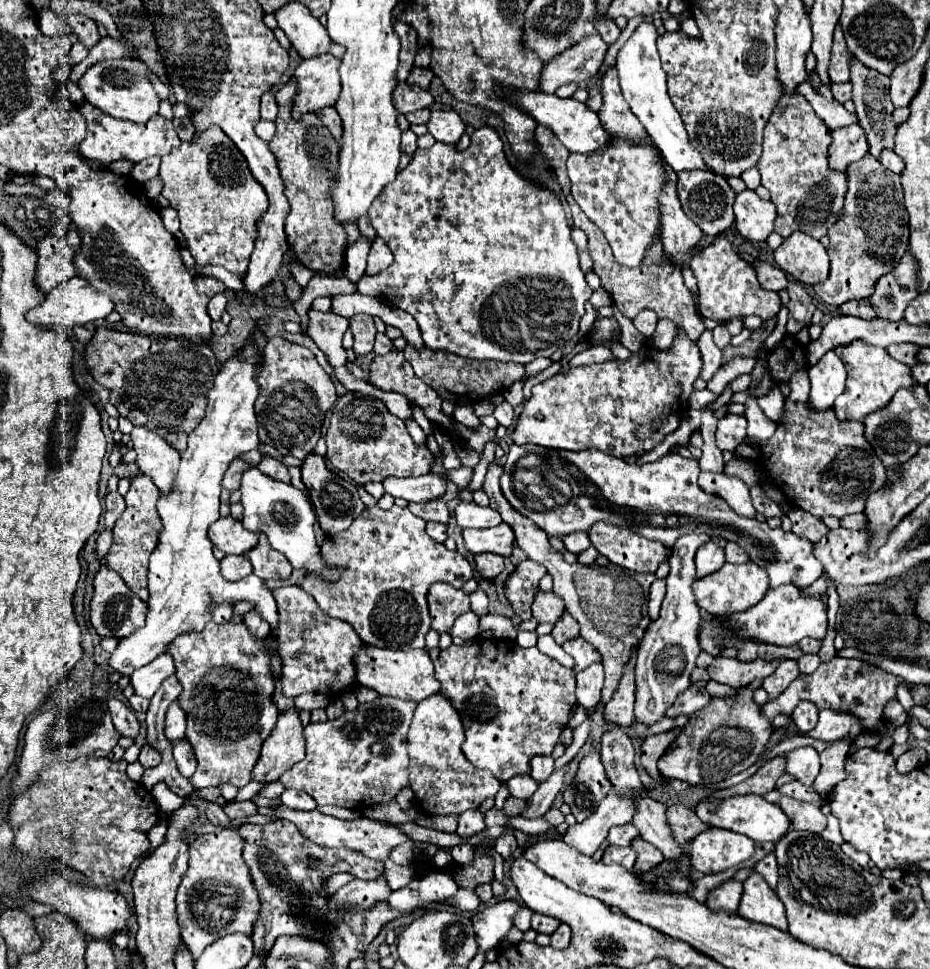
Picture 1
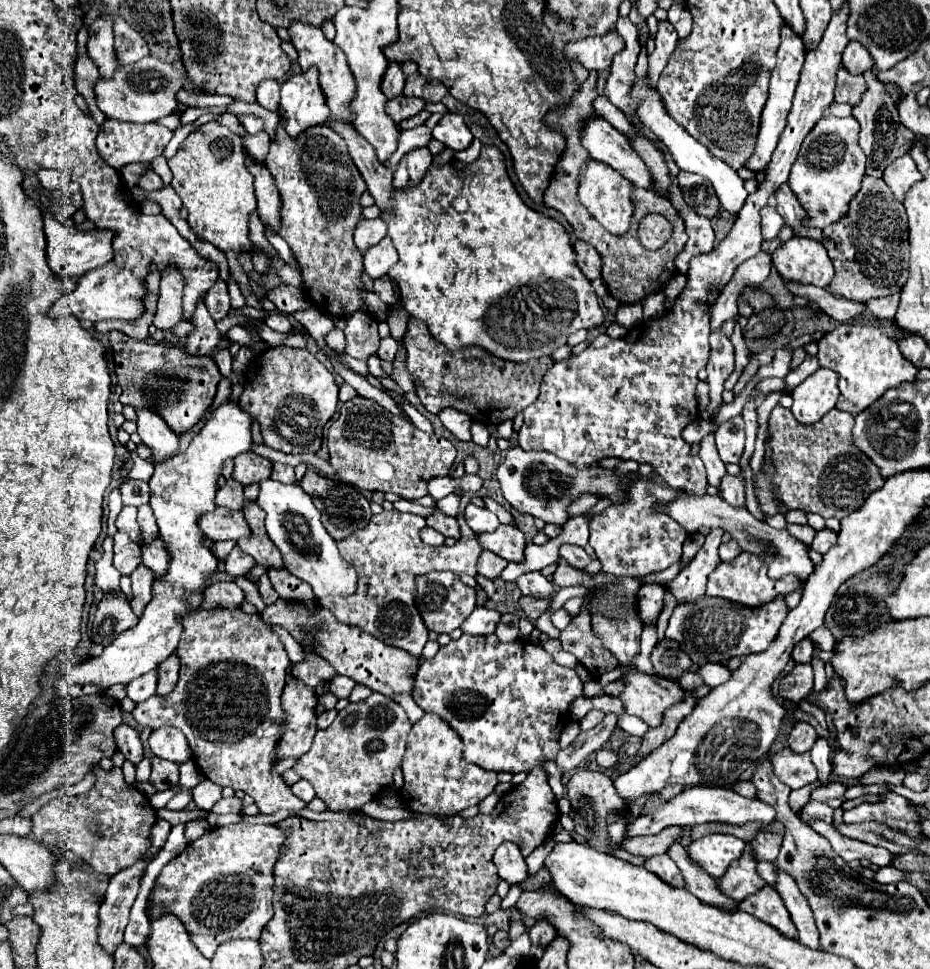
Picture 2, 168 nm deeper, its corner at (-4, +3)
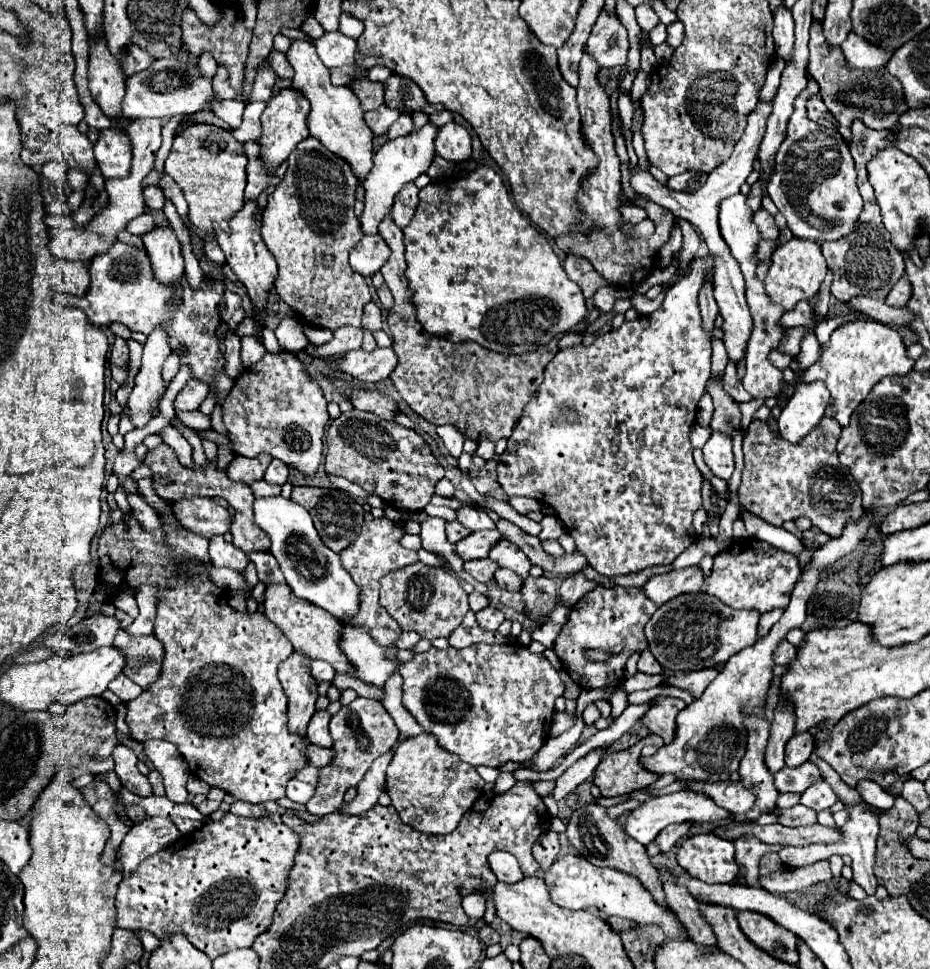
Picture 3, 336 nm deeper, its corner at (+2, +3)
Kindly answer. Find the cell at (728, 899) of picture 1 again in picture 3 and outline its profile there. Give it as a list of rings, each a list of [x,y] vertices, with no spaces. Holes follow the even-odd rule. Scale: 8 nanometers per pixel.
[[[738,838],[734,840],[736,846],[736,864],[740,868],[738,876],[736,876],[736,884],[740,880],[744,880],[744,884],[756,888],[760,886],[760,872],[758,872],[758,862],[766,852],[774,852],[780,850],[782,846],[770,846],[760,842],[758,838]]]

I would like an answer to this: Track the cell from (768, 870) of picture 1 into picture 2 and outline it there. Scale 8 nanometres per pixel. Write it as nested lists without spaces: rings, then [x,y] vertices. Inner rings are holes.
[[[778,872],[778,880],[776,880],[774,888],[782,896],[782,900],[786,904],[786,910],[790,912],[790,918],[792,918],[798,934],[800,934],[798,940],[812,950],[820,950],[818,930],[816,930],[816,924],[814,924],[812,910],[806,902],[806,896],[798,890],[794,878],[788,876],[786,872]]]

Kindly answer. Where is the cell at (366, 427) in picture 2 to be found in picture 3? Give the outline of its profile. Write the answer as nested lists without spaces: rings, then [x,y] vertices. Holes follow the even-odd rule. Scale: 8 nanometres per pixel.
[[[356,408],[332,420],[324,460],[328,474],[356,482],[366,492],[380,496],[386,504],[400,510],[424,510],[434,494],[434,484],[444,478],[444,468],[418,432]]]

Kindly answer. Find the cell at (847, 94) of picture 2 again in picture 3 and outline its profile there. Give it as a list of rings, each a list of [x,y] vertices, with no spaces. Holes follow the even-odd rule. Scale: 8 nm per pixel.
[[[812,20],[810,28],[810,64],[808,76],[812,76],[820,86],[820,96],[828,110],[836,116],[840,126],[852,124],[856,118],[864,118],[864,122],[872,128],[890,128],[898,126],[898,118],[904,112],[904,94],[900,80],[888,74],[886,70],[852,70],[844,62],[842,50],[838,46],[828,46],[824,42],[824,34],[820,30],[820,20]]]

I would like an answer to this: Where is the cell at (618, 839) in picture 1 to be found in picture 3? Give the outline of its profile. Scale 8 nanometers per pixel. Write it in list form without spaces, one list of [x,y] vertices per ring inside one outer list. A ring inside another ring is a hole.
[[[684,790],[684,792],[674,792],[674,794],[666,794],[666,796],[656,796],[650,798],[648,802],[644,802],[642,806],[638,806],[636,810],[630,812],[630,816],[626,818],[626,830],[632,838],[636,838],[640,844],[650,844],[658,832],[670,824],[682,824],[682,822],[720,822],[720,820],[730,820],[732,814],[726,808],[720,808],[710,796],[702,794],[702,792],[692,792],[692,790]]]

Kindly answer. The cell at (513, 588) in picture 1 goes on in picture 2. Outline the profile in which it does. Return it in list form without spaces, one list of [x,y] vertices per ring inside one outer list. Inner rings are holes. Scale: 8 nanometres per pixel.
[[[522,596],[520,598],[520,608],[526,612],[530,622],[536,622],[552,604],[552,598],[530,598],[530,596]]]

